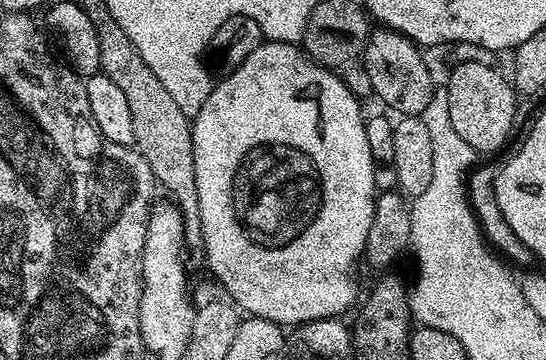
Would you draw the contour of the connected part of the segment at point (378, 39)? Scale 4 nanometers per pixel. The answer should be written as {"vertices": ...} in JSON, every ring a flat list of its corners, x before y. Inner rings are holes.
{"vertices":[[376,27,369,32,362,64,372,84,373,94,377,98,380,96,393,109,393,114,423,115,430,103,434,92,432,73,420,53,423,53,421,46,415,45,398,31]]}

